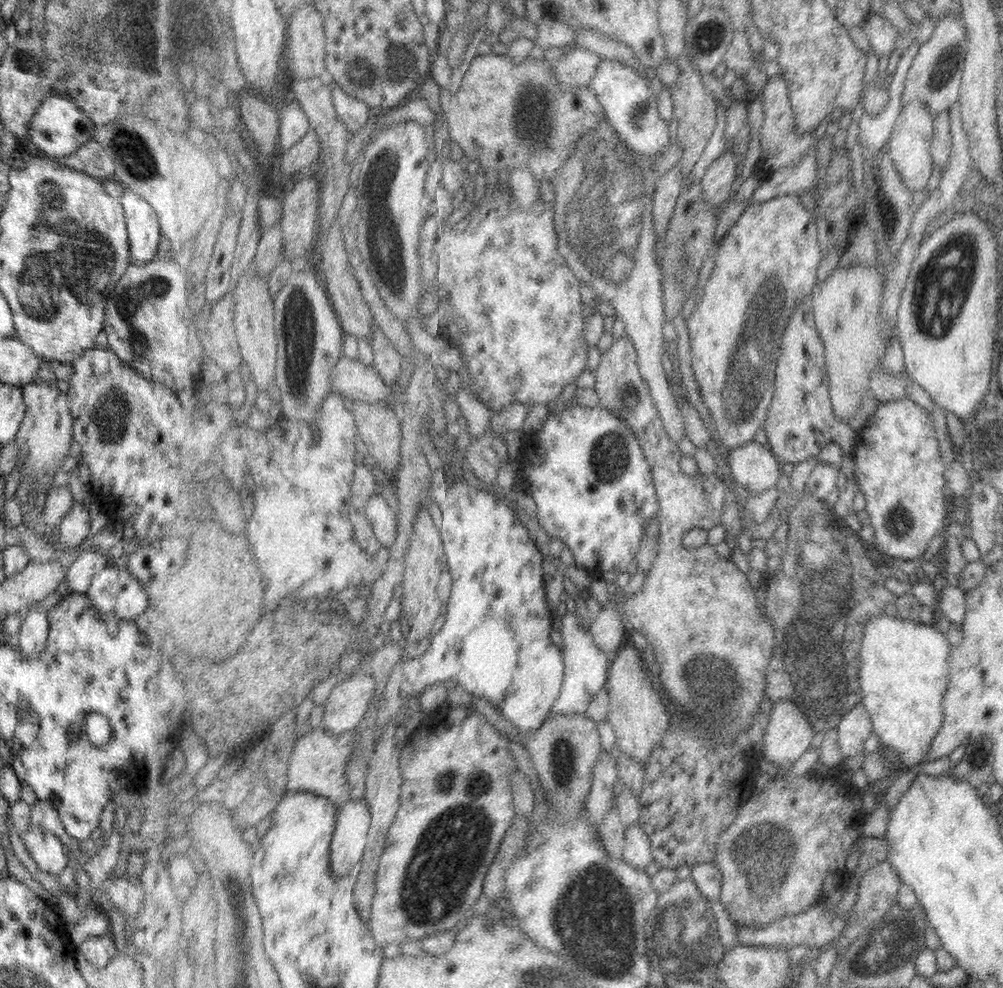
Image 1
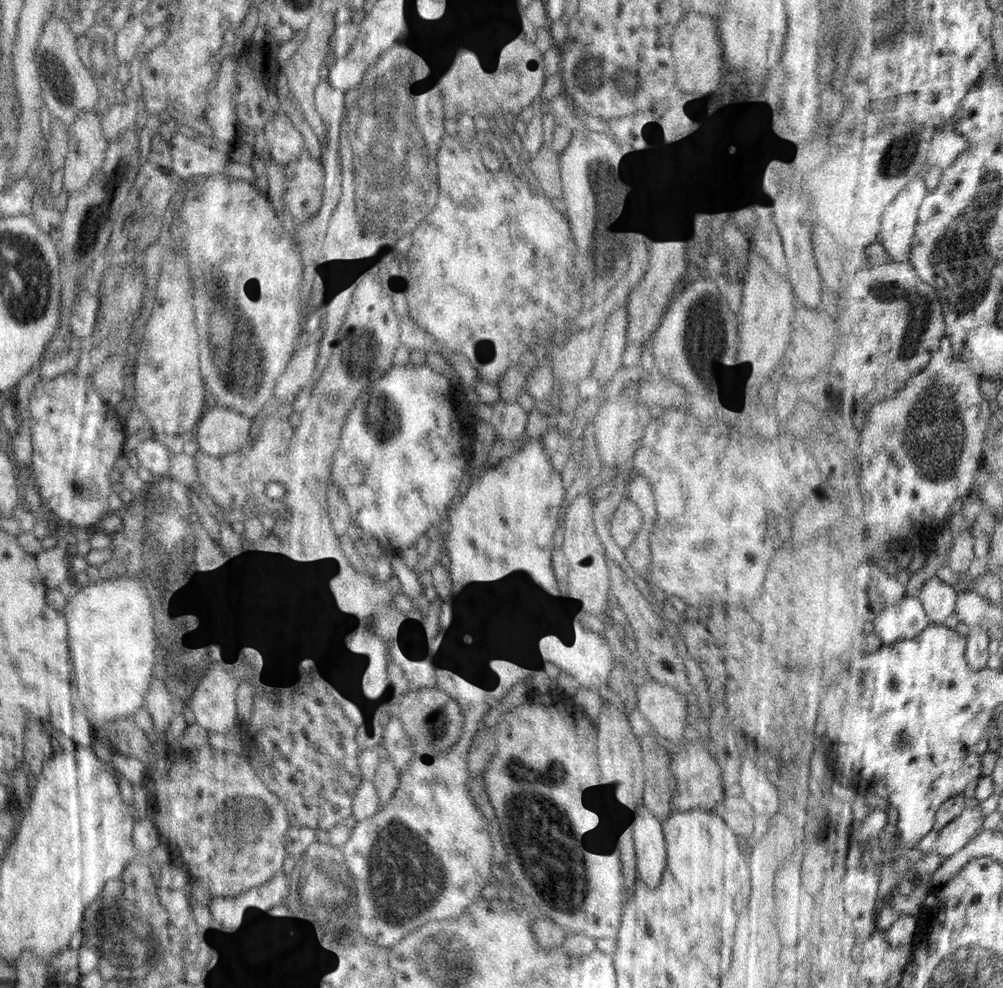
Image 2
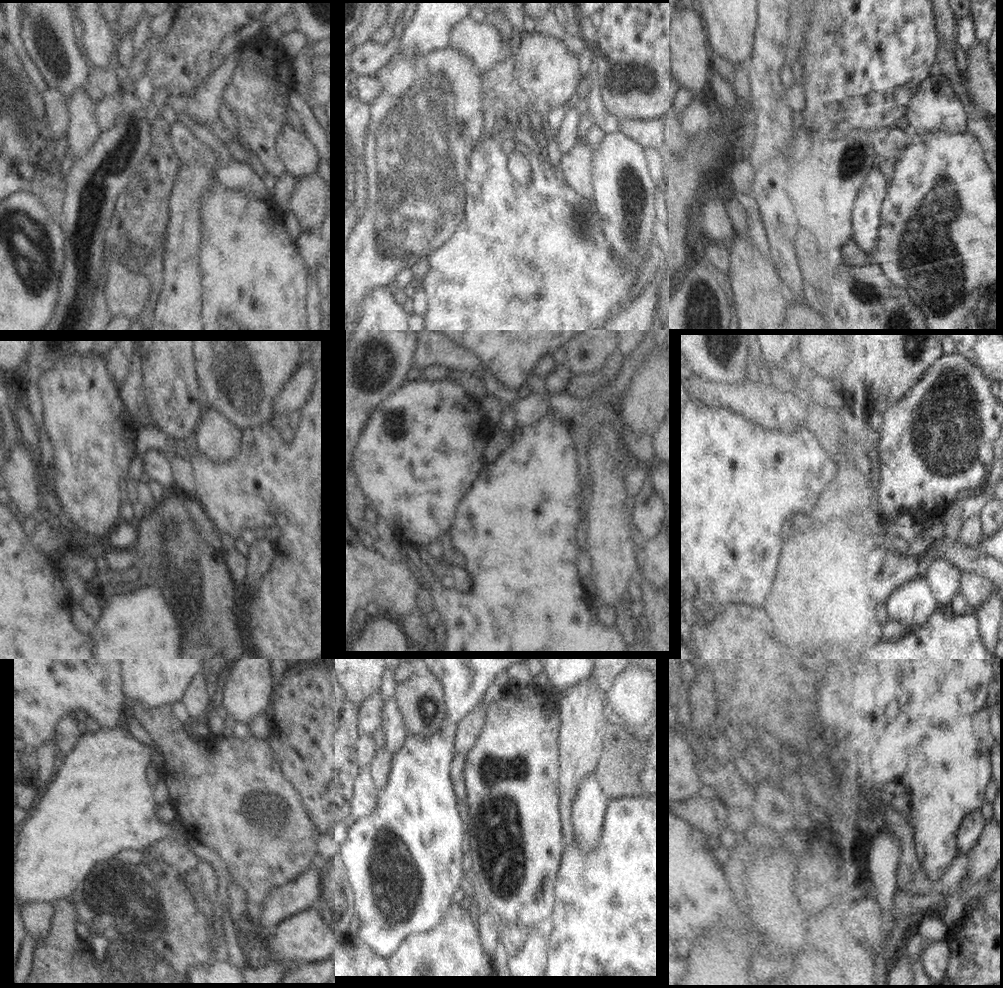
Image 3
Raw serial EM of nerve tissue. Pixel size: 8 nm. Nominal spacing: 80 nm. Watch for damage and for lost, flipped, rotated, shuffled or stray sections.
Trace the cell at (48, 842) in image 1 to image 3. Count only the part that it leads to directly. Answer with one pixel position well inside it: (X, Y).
(995, 844)

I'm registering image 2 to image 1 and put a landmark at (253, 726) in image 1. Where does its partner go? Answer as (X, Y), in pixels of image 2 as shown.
(754, 741)

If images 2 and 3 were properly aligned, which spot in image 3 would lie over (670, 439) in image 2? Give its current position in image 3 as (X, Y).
(693, 436)

